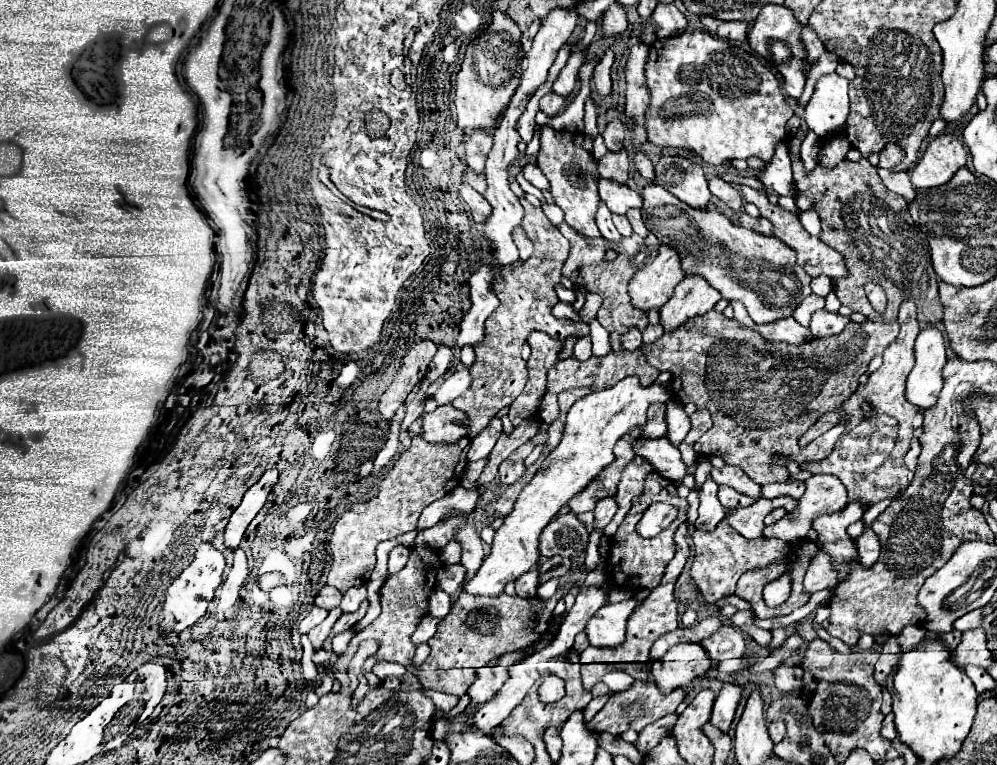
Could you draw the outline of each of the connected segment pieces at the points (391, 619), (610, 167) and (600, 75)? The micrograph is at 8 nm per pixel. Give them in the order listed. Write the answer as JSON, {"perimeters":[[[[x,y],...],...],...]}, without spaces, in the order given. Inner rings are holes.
{"perimeters":[[[[459,514],[459,516],[453,516],[449,522],[441,522],[441,524],[435,524],[433,528],[421,530],[417,534],[415,548],[411,550],[411,558],[405,564],[405,568],[385,580],[385,584],[381,588],[381,614],[379,614],[379,618],[375,618],[365,630],[361,630],[353,638],[353,644],[361,644],[367,638],[379,640],[381,648],[373,656],[373,664],[377,660],[387,660],[387,662],[397,662],[397,664],[409,666],[413,662],[415,644],[411,642],[411,634],[415,632],[421,616],[427,614],[429,592],[435,588],[435,576],[437,576],[437,570],[441,568],[439,550],[449,540],[453,540],[455,528],[459,522],[463,522],[463,518],[465,518],[465,514]]],[[[625,150],[621,152],[607,152],[601,160],[599,160],[599,174],[603,178],[615,180],[625,184],[629,178],[629,156]]],[[[607,50],[605,56],[601,58],[601,62],[595,66],[593,70],[593,82],[595,82],[595,90],[601,98],[609,96],[611,94],[611,64],[613,64],[613,52]]]]}

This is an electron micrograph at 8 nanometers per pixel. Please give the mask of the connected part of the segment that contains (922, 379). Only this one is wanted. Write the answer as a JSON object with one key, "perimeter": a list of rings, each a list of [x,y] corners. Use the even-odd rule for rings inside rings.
{"perimeter":[[[925,326],[915,340],[915,366],[909,372],[905,386],[907,402],[921,410],[931,408],[937,402],[943,386],[941,370],[945,362],[943,334],[933,326]]]}

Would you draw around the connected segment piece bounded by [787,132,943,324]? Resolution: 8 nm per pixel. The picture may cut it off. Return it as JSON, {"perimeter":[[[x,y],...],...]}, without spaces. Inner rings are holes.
{"perimeter":[[[797,132],[787,142],[795,168],[795,202],[799,210],[817,210],[823,228],[819,238],[845,258],[847,276],[833,280],[833,292],[837,294],[841,304],[849,306],[853,312],[865,314],[867,318],[881,318],[885,322],[891,322],[897,320],[901,302],[913,300],[917,306],[919,324],[941,322],[943,308],[937,292],[939,280],[933,272],[929,254],[925,252],[921,232],[915,228],[915,222],[909,216],[905,198],[887,190],[877,170],[865,158],[859,162],[843,160],[833,170],[821,170],[821,166],[817,166],[813,172],[805,172],[799,158],[801,140],[803,132]],[[865,282],[877,282],[885,290],[889,304],[883,316],[871,308],[863,292]]]}

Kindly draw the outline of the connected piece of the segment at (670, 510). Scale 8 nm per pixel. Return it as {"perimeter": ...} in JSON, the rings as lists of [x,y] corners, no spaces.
{"perimeter":[[[653,503],[643,513],[641,522],[637,524],[637,532],[643,538],[653,538],[661,530],[665,530],[677,516],[677,509],[666,503]]]}

